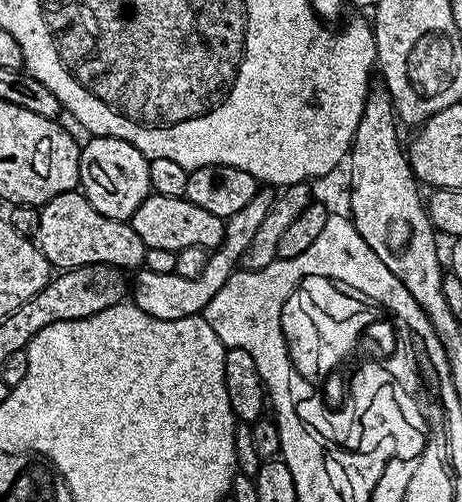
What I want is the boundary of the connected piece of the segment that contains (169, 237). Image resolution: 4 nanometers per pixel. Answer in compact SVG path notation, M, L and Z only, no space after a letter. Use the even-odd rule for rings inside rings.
M152 192L132 213L134 232L138 232L138 240L146 248L166 248L178 251L182 248L202 248L209 252L224 243L225 219L214 216L214 212L206 212L206 208L198 208L198 204L190 204L186 197L162 196Z

